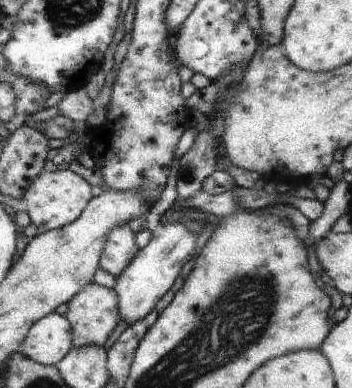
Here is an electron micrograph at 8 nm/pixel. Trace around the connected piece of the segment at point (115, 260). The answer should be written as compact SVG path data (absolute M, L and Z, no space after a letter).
M121 224L109 233L109 240L105 244L100 266L117 279L125 272L129 261L136 256L137 250L134 233L129 230L127 224Z

